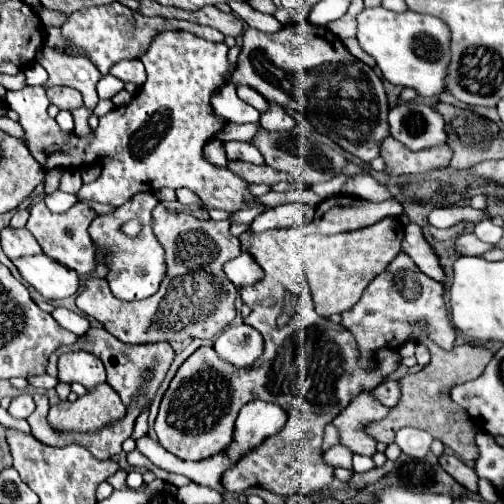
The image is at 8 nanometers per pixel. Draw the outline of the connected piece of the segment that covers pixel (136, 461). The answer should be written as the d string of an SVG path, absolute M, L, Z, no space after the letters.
M140 450L130 452L130 454L128 454L128 462L130 462L130 466L134 466L134 468L148 468L148 470L154 472L156 476L158 476L158 472L162 472L162 470L156 468L156 466L146 458L146 456L142 456Z

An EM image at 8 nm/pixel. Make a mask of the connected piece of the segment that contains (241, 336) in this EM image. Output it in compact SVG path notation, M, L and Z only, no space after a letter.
M248 324L230 326L216 338L214 350L220 360L232 364L234 368L250 368L264 350L264 338Z

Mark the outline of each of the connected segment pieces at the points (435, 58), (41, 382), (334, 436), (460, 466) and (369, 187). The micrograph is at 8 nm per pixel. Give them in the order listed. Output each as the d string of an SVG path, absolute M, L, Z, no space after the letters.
M382 6L364 8L358 14L356 38L360 48L376 60L388 82L414 88L422 98L438 98L444 92L444 74L448 74L448 64L452 58L450 32L442 20L410 10L404 14L394 14Z
M48 374L32 376L32 378L28 378L28 382L30 382L34 388L44 388L44 390L50 390L50 388L54 388L54 386L58 384L58 380L52 378L52 376L48 376Z
M328 424L326 426L326 430L324 430L324 442L322 442L322 450L326 450L326 448L330 448L330 446L334 446L334 444L338 444L338 438L340 436L340 432L336 432L336 426L334 424Z
M442 454L440 458L438 458L438 462L440 462L440 466L456 480L456 482L460 482L468 492L472 492L472 494L476 494L478 492L478 476L476 476L476 472L470 468L470 466L466 466L462 460L458 460L456 456L446 456L446 454Z
M362 174L362 176L352 176L341 191L342 194L356 196L370 202L384 202L384 200L392 200L394 194L382 186L378 180L374 180L370 174Z

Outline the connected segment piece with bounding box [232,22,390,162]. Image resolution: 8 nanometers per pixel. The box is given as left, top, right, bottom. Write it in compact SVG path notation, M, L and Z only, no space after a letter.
M298 22L284 26L276 34L248 28L232 82L254 88L268 102L306 114L320 134L364 162L380 156L380 144L390 134L382 80L370 66L354 58L342 40L332 36L324 26Z

